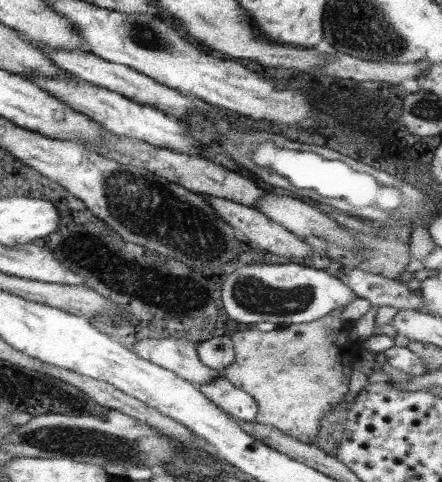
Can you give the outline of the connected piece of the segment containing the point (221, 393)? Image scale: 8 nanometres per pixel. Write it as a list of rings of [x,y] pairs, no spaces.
[[[226,376],[208,384],[200,384],[197,389],[233,418],[248,422],[255,420],[258,403],[248,392],[236,388]]]

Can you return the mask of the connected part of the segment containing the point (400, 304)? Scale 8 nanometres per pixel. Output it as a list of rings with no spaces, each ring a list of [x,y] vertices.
[[[359,268],[343,270],[344,275],[339,278],[354,294],[360,298],[370,300],[372,306],[392,306],[398,310],[420,310],[424,305],[422,294],[416,295],[404,283],[396,279],[365,272]]]

